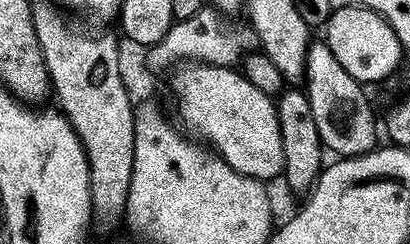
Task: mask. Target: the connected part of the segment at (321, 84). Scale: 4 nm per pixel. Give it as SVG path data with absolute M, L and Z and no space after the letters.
M315 40L309 48L306 56L306 76L305 93L310 100L313 119L317 125L322 145L336 157L355 157L357 155L367 154L369 151L376 149L379 140L377 140L377 124L375 114L371 104L364 92L366 90L362 83L359 83L355 77L351 76L345 68L341 67L337 58L330 52L326 41Z

